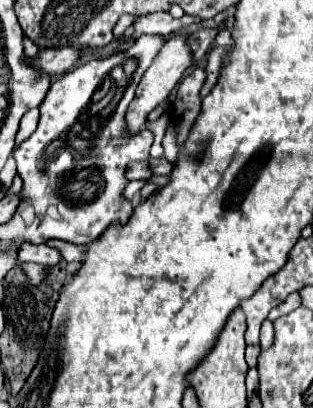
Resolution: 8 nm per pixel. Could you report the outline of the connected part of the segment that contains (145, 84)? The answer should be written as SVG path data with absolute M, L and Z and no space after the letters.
M172 35L172 39L168 39L168 43L162 47L162 51L154 59L154 63L148 67L148 71L144 73L144 77L136 89L136 97L132 99L132 103L126 111L126 117L124 117L126 119L124 135L136 135L140 129L144 129L148 113L154 111L170 95L170 91L176 87L176 83L182 79L182 75L186 73L186 69L190 65L192 65L192 55L190 55L190 49L186 47L186 37Z

